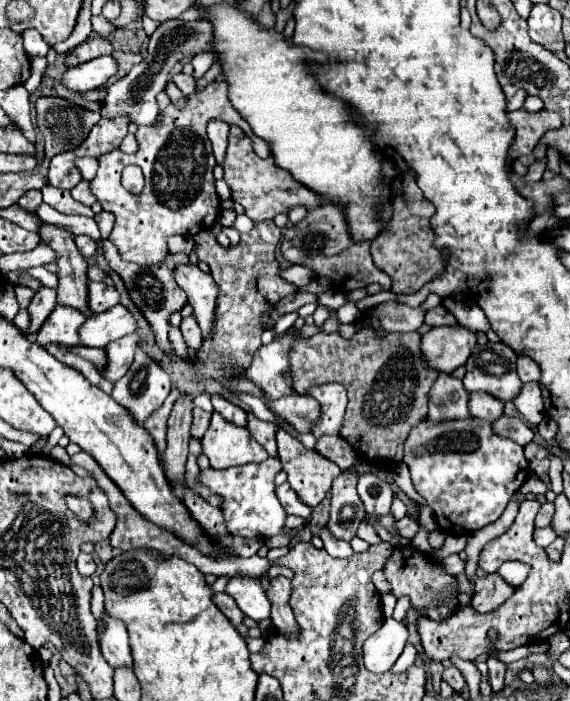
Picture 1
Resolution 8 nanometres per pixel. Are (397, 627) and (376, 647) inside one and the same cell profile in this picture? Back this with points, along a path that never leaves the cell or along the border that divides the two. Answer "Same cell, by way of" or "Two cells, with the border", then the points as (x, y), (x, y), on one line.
Same cell, by way of (386, 638)

